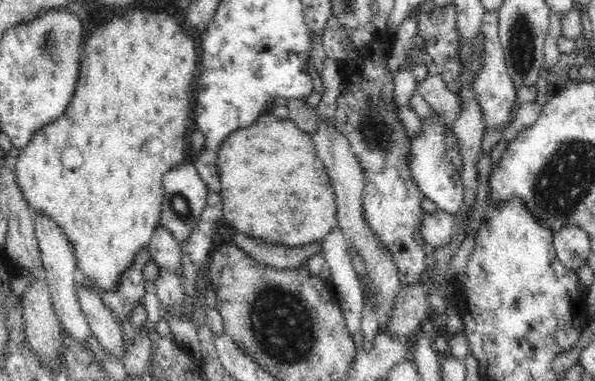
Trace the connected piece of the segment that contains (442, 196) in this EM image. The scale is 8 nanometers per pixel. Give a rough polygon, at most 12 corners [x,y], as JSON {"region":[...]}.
{"region":[[435,110],[409,138],[413,181],[437,210],[454,215],[464,187],[445,158],[449,127]]}

